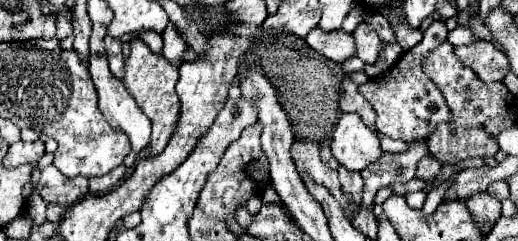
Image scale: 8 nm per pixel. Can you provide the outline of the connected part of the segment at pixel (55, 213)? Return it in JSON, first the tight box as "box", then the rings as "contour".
{"box":[46,203,66,223],"contour":[[[50,203],[48,209],[46,209],[46,217],[52,223],[58,223],[64,217],[64,213],[66,213],[66,207],[64,205],[58,205],[58,203]]]}

